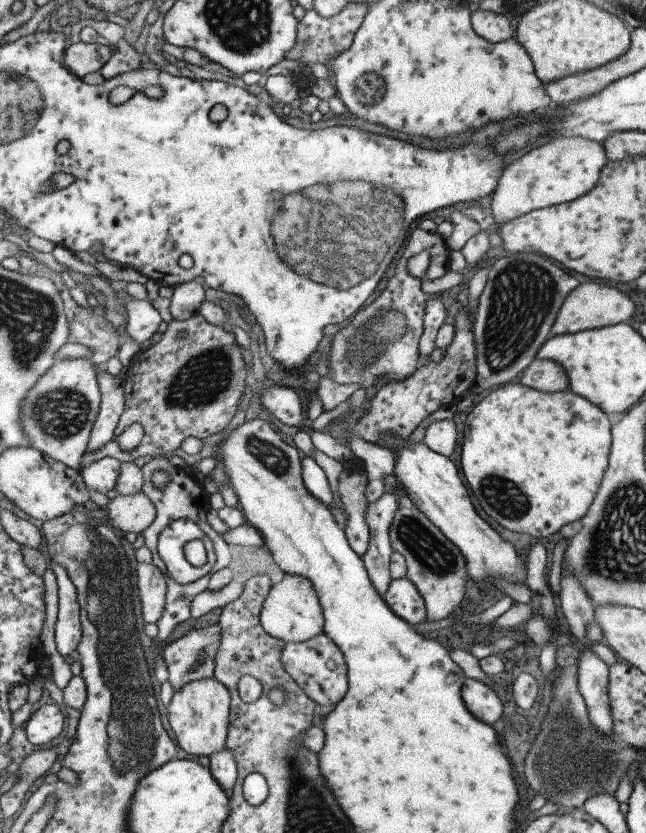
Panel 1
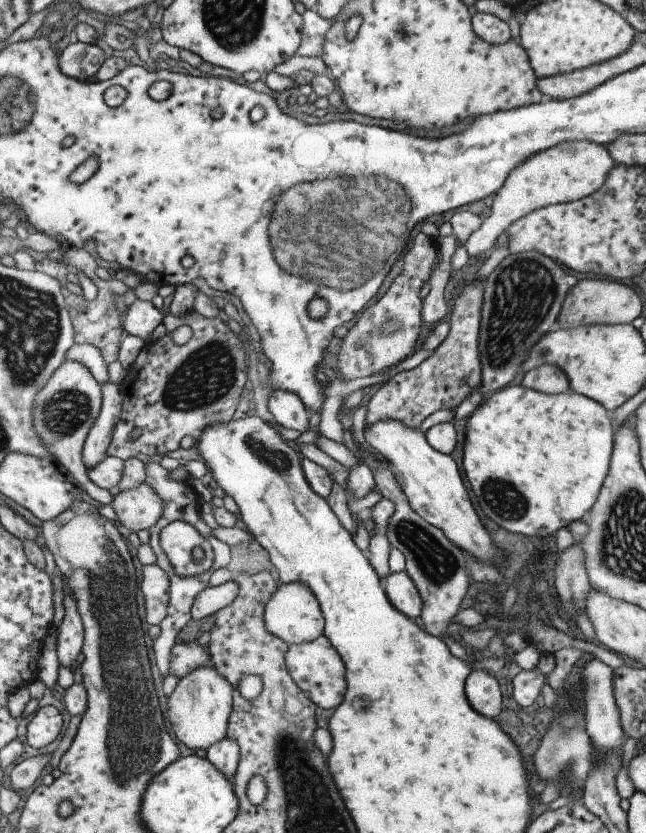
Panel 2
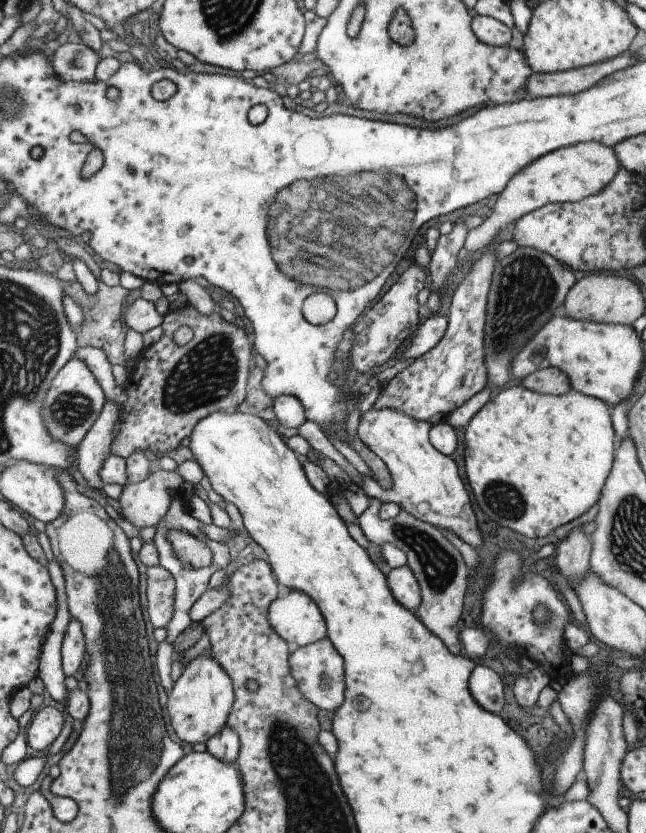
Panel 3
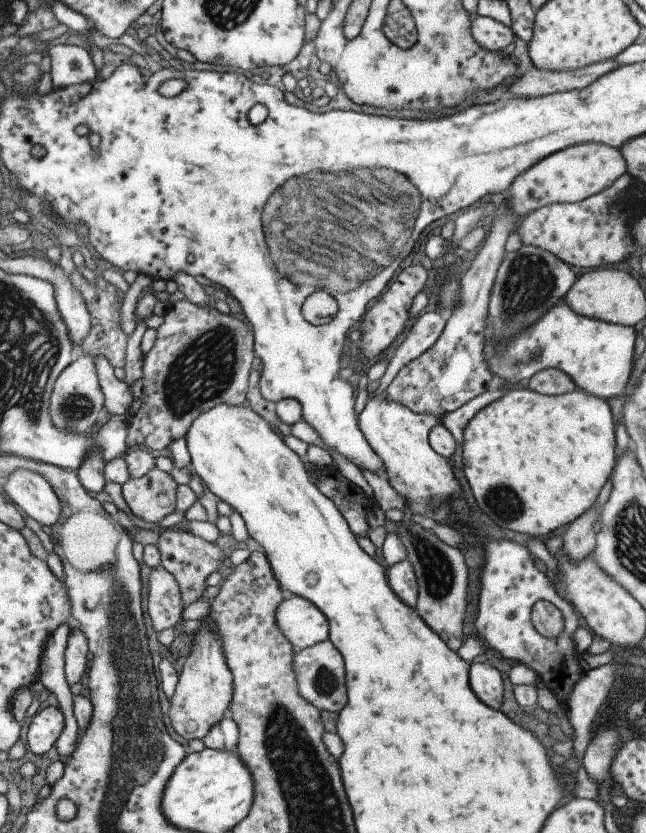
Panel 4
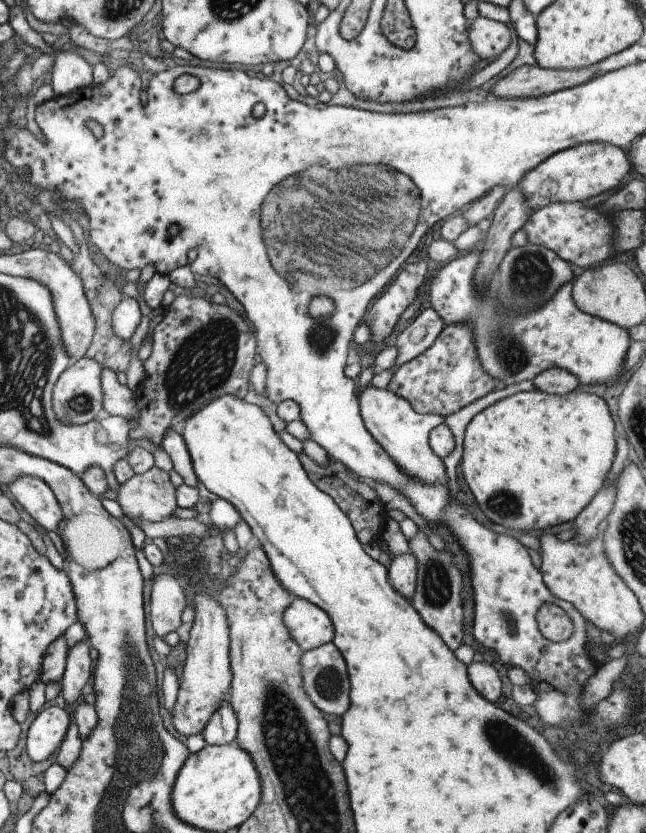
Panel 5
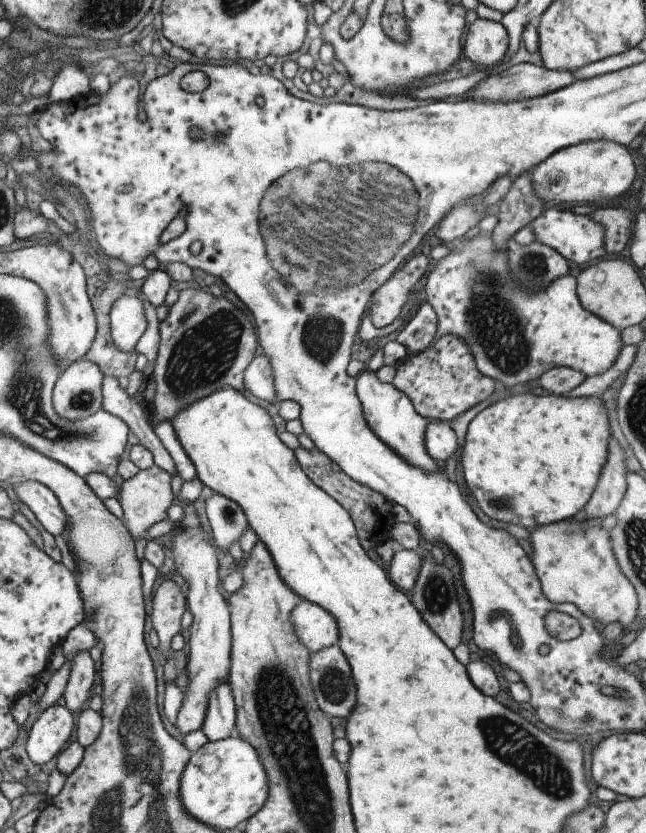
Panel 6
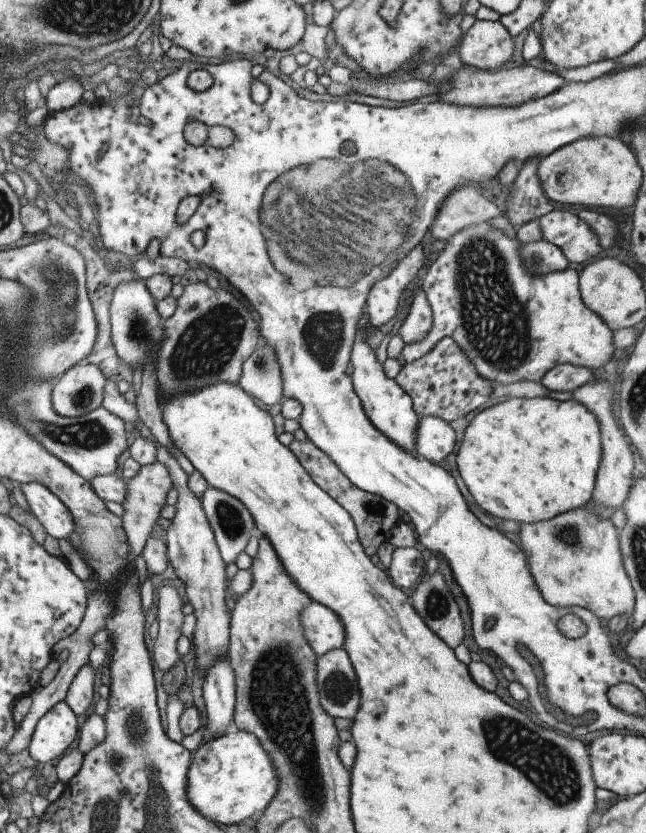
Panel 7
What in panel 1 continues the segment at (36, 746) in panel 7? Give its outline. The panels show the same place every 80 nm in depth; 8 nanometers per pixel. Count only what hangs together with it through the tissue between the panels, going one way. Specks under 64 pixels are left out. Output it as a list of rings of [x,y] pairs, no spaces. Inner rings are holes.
[[[47,702],[38,708],[26,723],[24,735],[34,746],[49,746],[63,732],[65,718],[62,706]]]

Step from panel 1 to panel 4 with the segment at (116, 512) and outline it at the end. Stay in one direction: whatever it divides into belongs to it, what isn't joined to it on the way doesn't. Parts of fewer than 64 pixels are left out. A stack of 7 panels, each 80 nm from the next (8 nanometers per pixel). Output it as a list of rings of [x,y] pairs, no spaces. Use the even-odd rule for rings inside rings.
[[[153,466],[141,478],[128,478],[121,486],[122,507],[133,520],[157,525],[175,510],[175,480]]]

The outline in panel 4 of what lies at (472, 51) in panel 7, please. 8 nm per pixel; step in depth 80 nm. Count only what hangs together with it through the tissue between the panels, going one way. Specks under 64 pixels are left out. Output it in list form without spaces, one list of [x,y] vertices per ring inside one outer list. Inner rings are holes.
[[[479,15],[470,22],[473,40],[479,47],[491,52],[500,52],[513,40],[513,29],[492,18]]]

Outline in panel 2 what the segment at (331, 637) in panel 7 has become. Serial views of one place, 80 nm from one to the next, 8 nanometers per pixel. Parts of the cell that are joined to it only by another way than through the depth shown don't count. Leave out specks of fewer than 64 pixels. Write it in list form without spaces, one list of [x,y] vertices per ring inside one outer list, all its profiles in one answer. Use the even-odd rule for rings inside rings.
[[[289,582],[277,583],[277,590],[267,600],[263,612],[263,626],[273,636],[291,644],[305,644],[319,638],[324,632],[324,621],[315,596],[309,592],[305,584]]]

